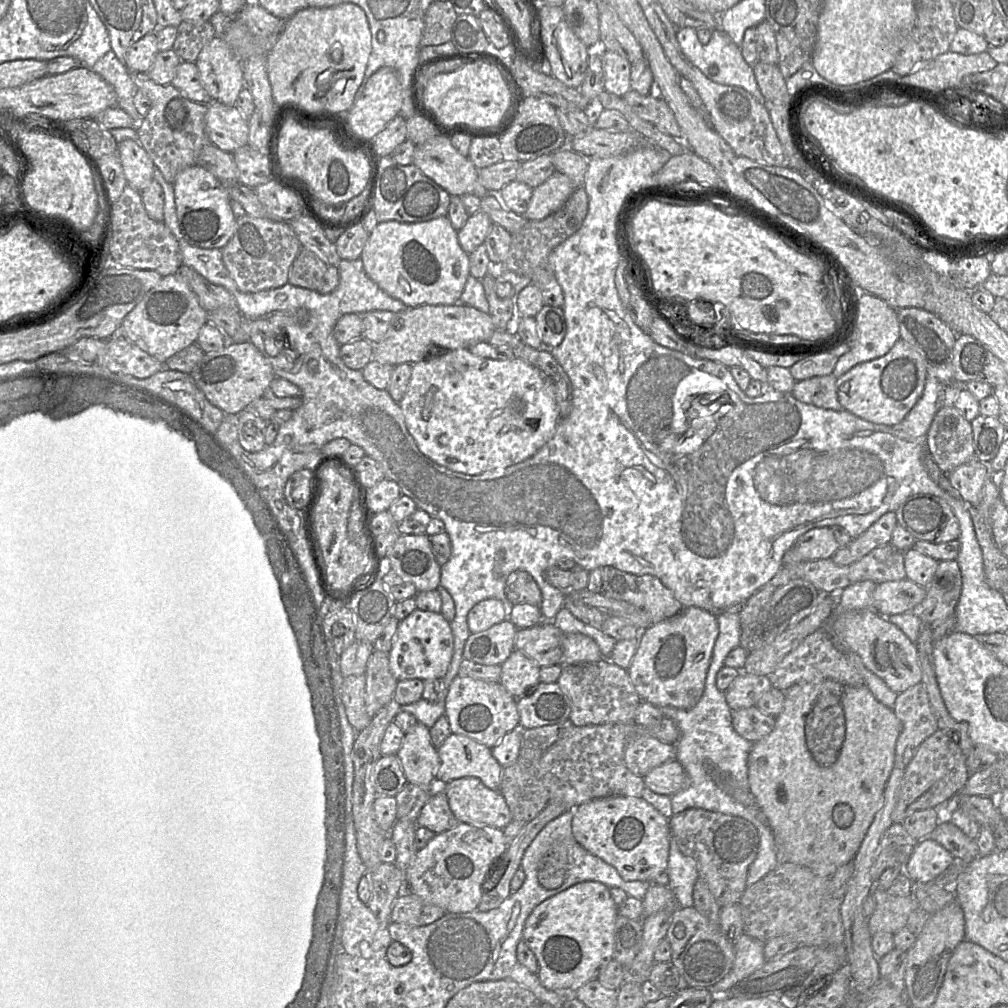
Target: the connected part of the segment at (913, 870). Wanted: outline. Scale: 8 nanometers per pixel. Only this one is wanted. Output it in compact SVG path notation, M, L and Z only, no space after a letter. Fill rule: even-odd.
M931 837L917 842L904 870L912 881L930 882L955 861L952 854Z

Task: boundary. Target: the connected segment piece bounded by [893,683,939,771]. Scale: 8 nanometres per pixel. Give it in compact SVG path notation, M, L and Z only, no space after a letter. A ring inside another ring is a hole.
M923 683L899 694L893 711L902 725L894 767L905 771L920 745L939 729L938 722Z

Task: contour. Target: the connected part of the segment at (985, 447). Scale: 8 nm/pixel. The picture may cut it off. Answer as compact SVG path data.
M979 415L972 422L975 458L984 464L990 463L998 454L1007 437L1007 429L998 417Z

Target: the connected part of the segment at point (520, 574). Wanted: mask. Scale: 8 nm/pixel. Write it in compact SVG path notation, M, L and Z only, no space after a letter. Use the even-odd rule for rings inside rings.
M525 571L511 572L505 582L505 595L512 604L528 603L540 607L542 595L530 574Z

